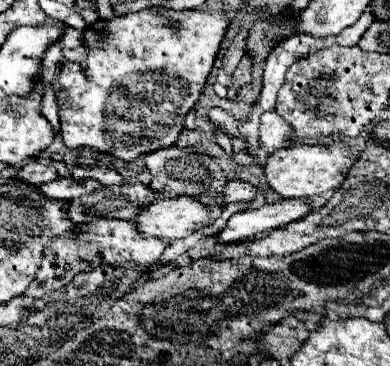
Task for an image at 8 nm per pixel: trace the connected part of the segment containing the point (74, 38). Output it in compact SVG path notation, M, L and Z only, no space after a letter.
M56 20L56 26L60 26L60 28L64 28L63 39L60 42L60 46L62 48L77 48L82 45L82 32L80 30L74 30L74 28L70 28L70 26L66 26L66 24L62 24L62 22L58 22Z

